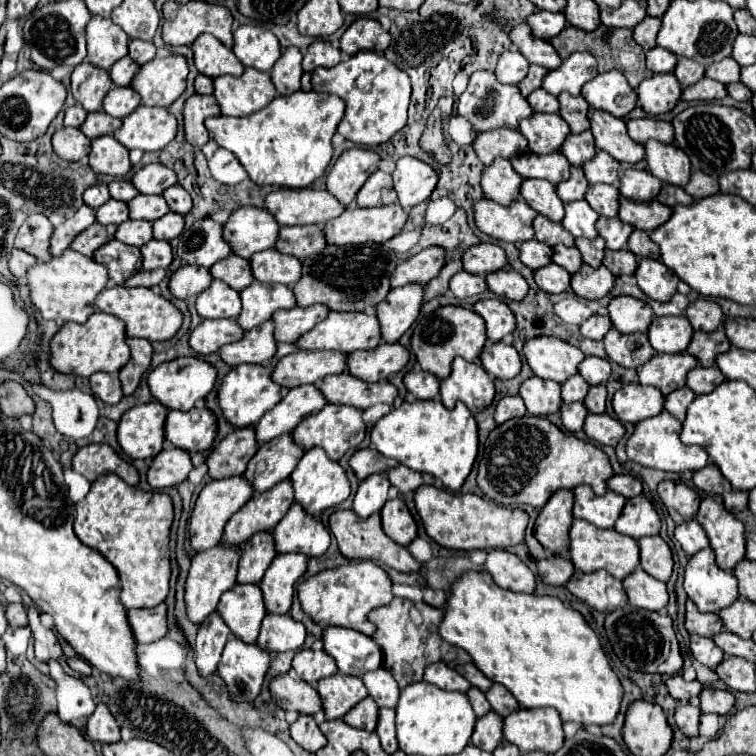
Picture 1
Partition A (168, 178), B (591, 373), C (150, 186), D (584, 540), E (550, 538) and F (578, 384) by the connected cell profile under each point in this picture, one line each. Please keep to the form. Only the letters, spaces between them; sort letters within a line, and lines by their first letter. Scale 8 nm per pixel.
A C
B
D
E
F

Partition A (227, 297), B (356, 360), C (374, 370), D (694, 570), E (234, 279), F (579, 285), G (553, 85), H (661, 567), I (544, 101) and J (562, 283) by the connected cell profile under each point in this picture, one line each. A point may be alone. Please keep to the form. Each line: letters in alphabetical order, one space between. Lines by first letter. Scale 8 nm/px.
A
B C
D
E
F
G
H
I
J

